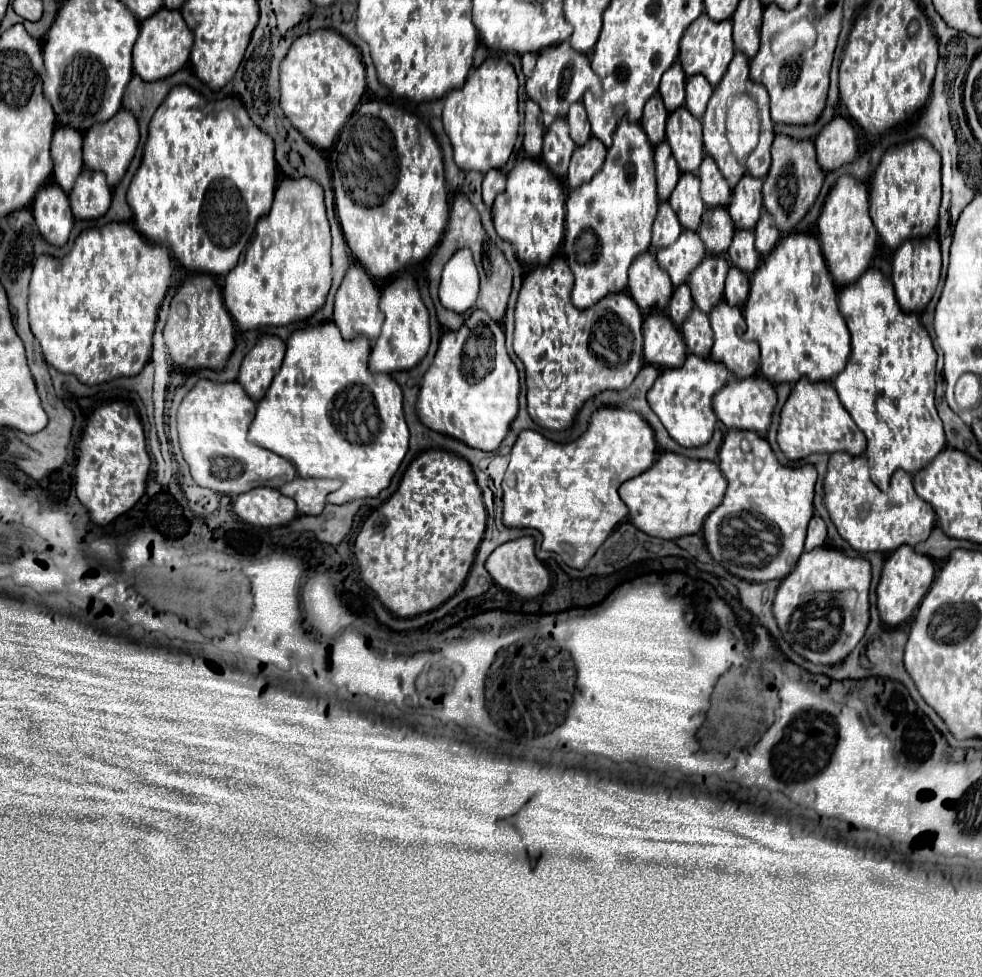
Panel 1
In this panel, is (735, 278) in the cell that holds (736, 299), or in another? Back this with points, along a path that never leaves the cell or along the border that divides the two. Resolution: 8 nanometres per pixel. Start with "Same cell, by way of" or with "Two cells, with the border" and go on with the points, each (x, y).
Same cell, by way of (735, 299), (730, 291)

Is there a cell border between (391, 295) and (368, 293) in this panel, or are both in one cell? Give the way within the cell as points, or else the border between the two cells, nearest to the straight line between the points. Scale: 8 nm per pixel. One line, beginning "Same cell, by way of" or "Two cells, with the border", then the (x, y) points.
Two cells, with the border (373, 341), (379, 338), (380, 330), (382, 329), (382, 324), (384, 321), (384, 315), (383, 313), (381, 313), (380, 310), (381, 287)

